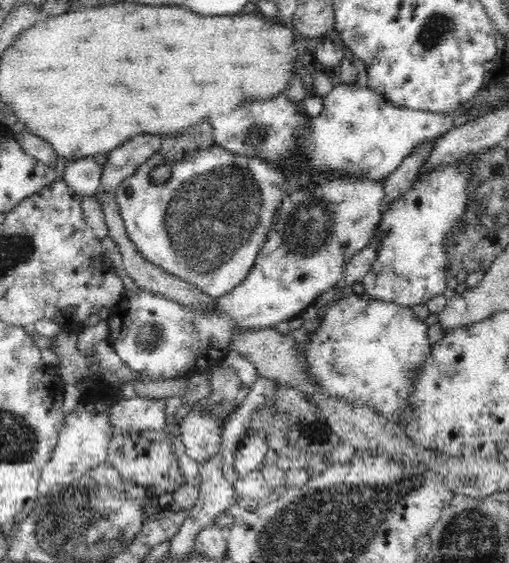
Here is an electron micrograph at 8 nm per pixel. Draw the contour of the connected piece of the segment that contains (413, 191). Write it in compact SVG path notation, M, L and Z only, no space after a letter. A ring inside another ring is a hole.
M469 155L466 159L460 160L456 166L448 166L448 168L444 168L444 170L434 170L434 172L428 172L426 174L426 178L421 176L421 173L418 173L416 176L415 184L412 188L401 198L401 200L390 207L389 211L382 215L382 218L379 222L379 234L382 237L381 248L377 253L376 260L373 262L372 268L370 272L367 272L364 275L364 278L361 280L361 284L363 284L363 288L365 290L365 294L374 297L375 299L381 300L382 302L387 303L398 303L403 304L404 306L411 307L414 304L425 304L427 300L430 298L434 298L435 296L440 296L444 289L446 288L446 277L449 275L447 271L447 258L446 258L446 243L443 242L444 235L448 231L453 231L457 229L461 225L461 216L463 215L465 209L466 202L466 177L467 172L469 171L469 166L467 166L467 162L469 161Z

